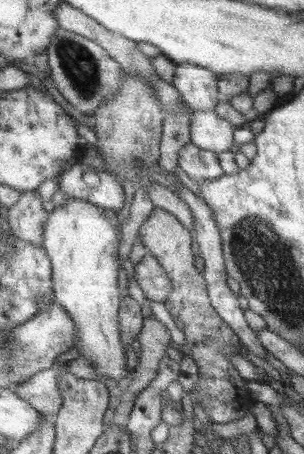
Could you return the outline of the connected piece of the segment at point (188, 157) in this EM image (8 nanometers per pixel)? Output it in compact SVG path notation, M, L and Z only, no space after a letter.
M191 141L179 151L179 166L194 181L206 181L222 177L224 172L216 153L196 147Z

